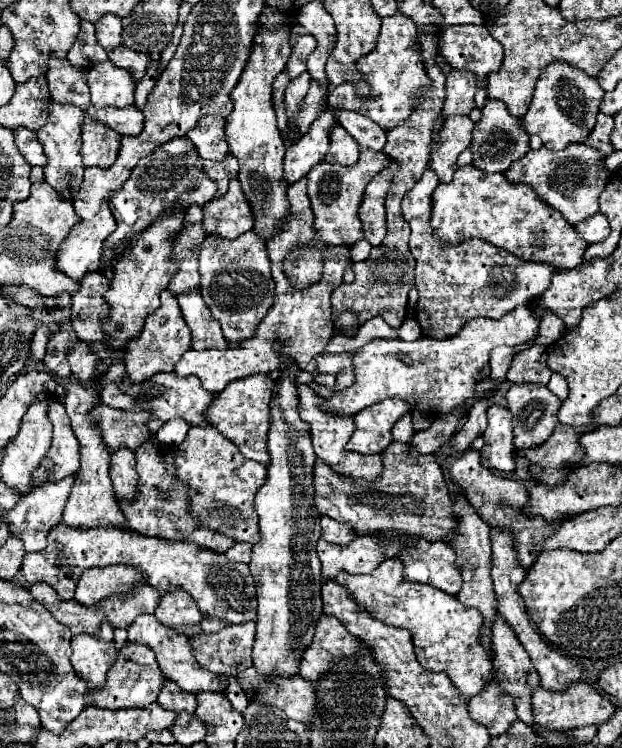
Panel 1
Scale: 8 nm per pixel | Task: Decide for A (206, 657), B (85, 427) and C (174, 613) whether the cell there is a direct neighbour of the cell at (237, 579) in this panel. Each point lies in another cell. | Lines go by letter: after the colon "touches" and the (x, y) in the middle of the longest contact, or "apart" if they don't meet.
A: touches (243, 622)
B: touches (91, 526)
C: touches (189, 596)

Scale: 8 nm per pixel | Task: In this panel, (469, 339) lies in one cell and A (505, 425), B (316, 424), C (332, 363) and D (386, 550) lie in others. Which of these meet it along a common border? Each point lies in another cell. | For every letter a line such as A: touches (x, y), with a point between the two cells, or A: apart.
A: apart
B: touches (332, 412)
C: touches (354, 372)
D: apart

